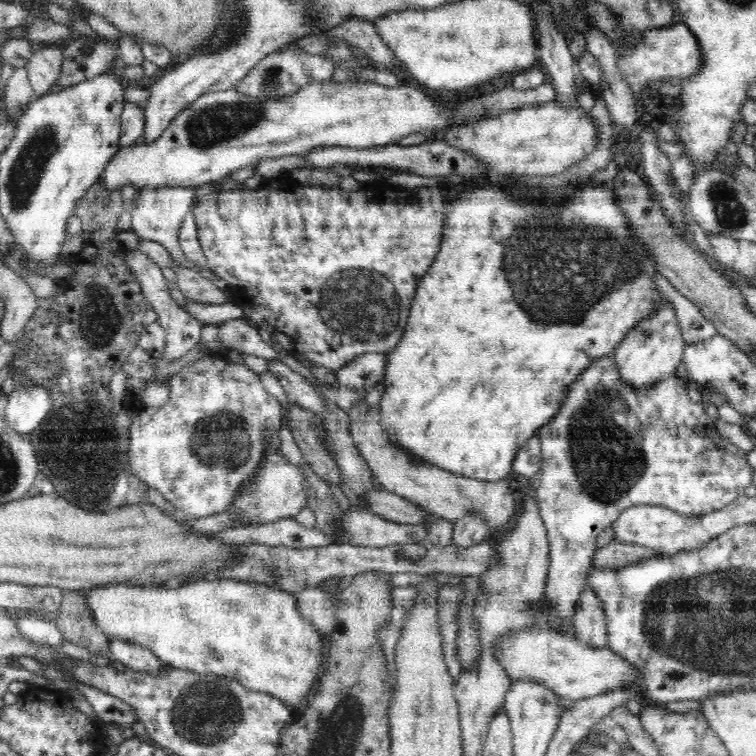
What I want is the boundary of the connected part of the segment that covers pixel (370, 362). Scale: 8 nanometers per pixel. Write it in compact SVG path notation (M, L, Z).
M367 353L358 356L336 373L337 383L341 388L368 391L383 379L386 370L386 355L384 353Z

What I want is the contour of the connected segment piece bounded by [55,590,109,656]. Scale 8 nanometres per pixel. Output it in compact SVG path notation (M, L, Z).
M64 591L56 626L64 640L84 646L96 656L109 655L108 637L98 629L84 593Z

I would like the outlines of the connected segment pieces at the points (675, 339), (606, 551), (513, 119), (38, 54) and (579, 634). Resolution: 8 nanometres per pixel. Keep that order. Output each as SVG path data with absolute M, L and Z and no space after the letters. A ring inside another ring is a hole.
M662 298L645 319L639 320L639 323L626 333L626 336L619 342L613 354L622 381L632 385L632 387L636 387L636 389L641 389L644 385L653 385L656 381L661 381L674 373L683 374L682 358L686 345L684 339L682 339L682 331L680 330L680 323L678 317L676 317L674 307Z
M614 540L610 544L595 550L591 568L620 569L656 556L656 551L647 546Z
M555 101L505 111L496 118L486 117L473 123L464 123L450 127L441 136L450 146L459 148L483 162L491 176L526 175L526 176L554 176L560 174L569 166L587 157L594 149L598 138L597 126L591 119L591 114L582 107L567 108Z
M49 46L32 53L25 68L35 98L52 92L52 86L60 78L62 64L62 46Z
M584 588L579 594L571 622L575 638L595 649L608 647L606 623L602 599L592 588Z

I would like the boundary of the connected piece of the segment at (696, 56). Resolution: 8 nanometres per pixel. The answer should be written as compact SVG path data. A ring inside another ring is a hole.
M684 24L669 27L648 28L646 32L641 32L640 44L631 49L617 50L618 68L635 96L654 80L664 81L672 77L685 80L695 75L701 67L702 51L692 31Z

